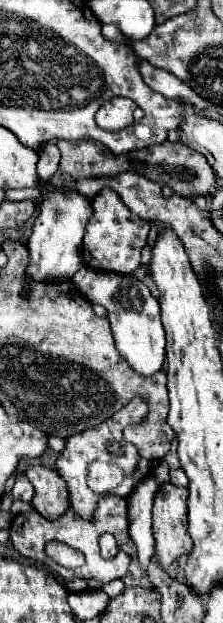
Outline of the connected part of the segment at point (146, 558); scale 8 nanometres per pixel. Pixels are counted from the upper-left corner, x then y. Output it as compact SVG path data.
M154 474L146 476L132 494L128 496L128 520L130 520L130 538L134 538L138 546L138 560L142 570L152 560L154 554L154 536L152 536L152 502L158 490L158 480Z

